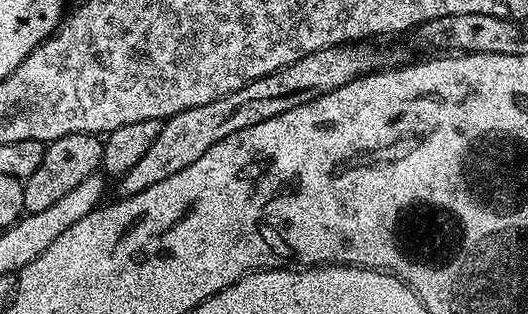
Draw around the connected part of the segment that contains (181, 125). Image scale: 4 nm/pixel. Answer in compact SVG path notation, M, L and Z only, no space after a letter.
M356 40L340 46L323 48L319 52L311 52L295 64L287 64L274 74L251 80L243 88L231 92L227 96L219 96L209 104L199 104L197 108L187 108L187 112L179 112L175 116L164 119L159 136L155 136L155 144L147 148L147 156L135 164L126 174L116 179L117 198L130 198L143 188L151 188L159 180L173 176L187 168L187 164L195 164L207 148L219 144L227 136L247 128L251 124L259 124L263 120L271 120L271 116L279 116L279 112L287 112L299 104L307 104L327 92L335 92L335 88L343 88L351 80L372 74L394 65L393 54L389 50L380 50L372 41Z

